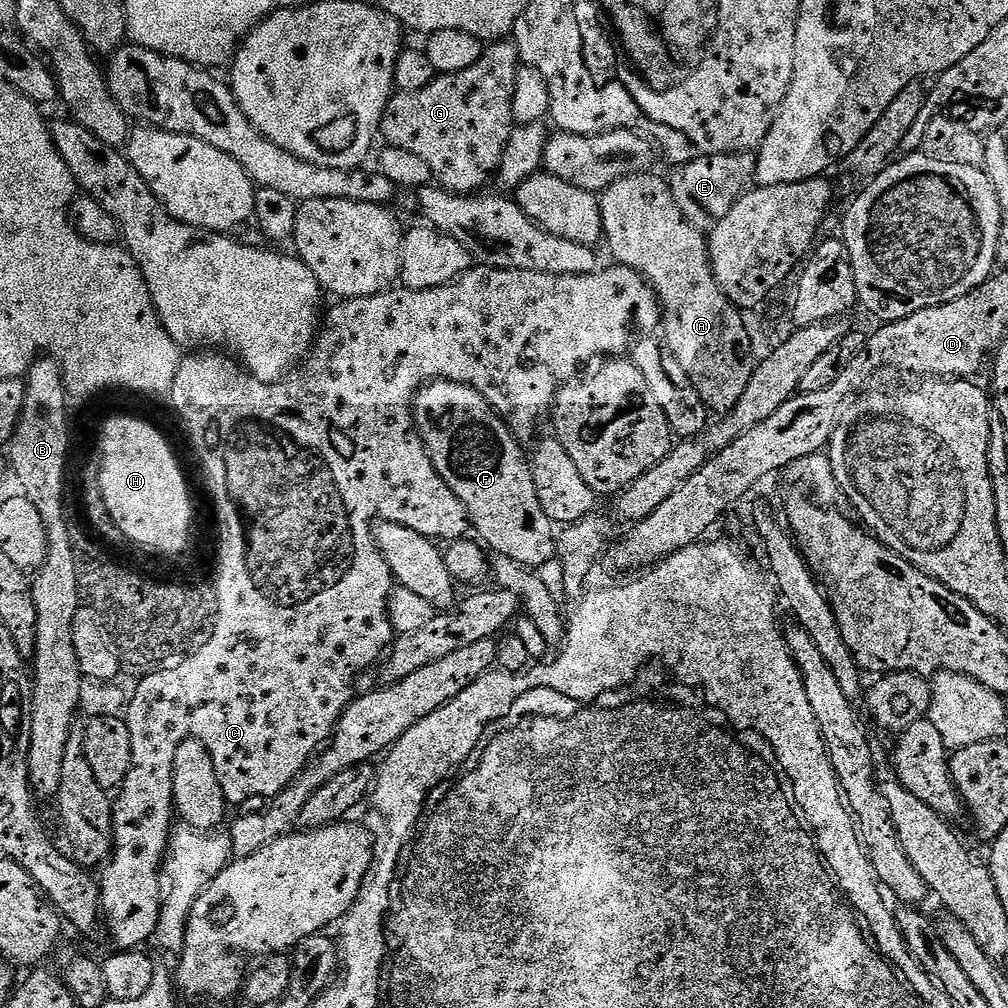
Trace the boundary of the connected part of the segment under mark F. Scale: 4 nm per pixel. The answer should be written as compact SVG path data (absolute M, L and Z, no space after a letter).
M449 380L429 383L416 393L414 431L428 449L428 457L432 459L434 470L440 475L444 485L460 500L469 525L474 532L476 528L477 534L481 536L479 539L489 549L492 547L496 556L510 557L525 568L536 570L540 568L539 564L544 564L557 555L557 537L552 536L554 523L539 505L529 457L526 452L524 456L519 442L512 437L513 429L489 408L487 400L479 392L465 384Z

